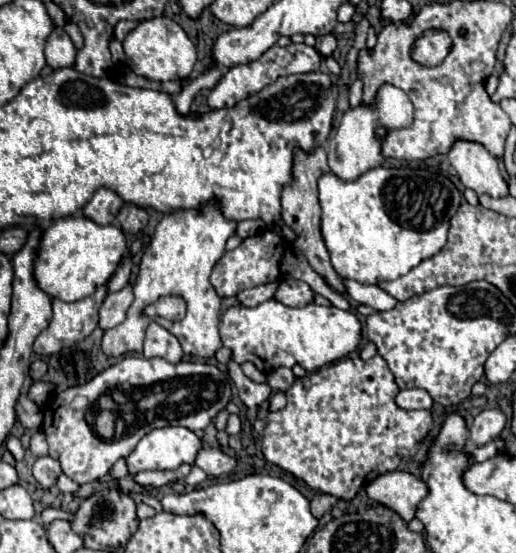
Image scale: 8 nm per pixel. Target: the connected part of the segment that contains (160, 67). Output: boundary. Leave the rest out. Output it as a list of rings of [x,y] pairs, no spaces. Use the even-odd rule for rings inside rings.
[[[167,16],[143,20],[135,30],[129,32],[129,36],[123,40],[125,48],[125,64],[139,76],[149,78],[153,82],[167,82],[167,80],[185,80],[195,62],[197,62],[197,50],[195,44],[189,40],[189,36],[183,32],[183,28],[173,22]]]

